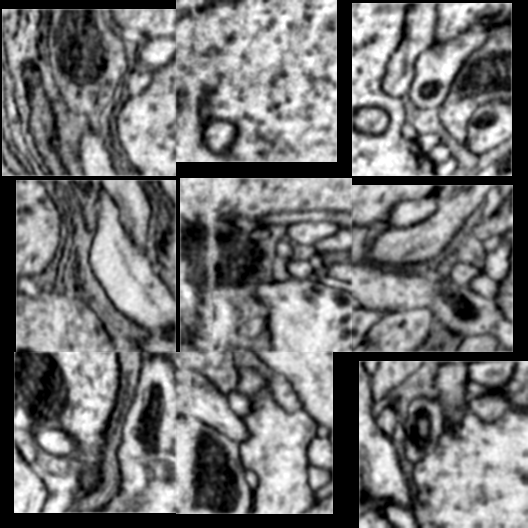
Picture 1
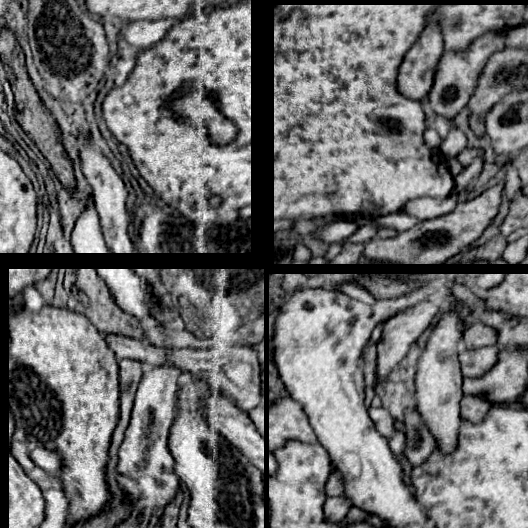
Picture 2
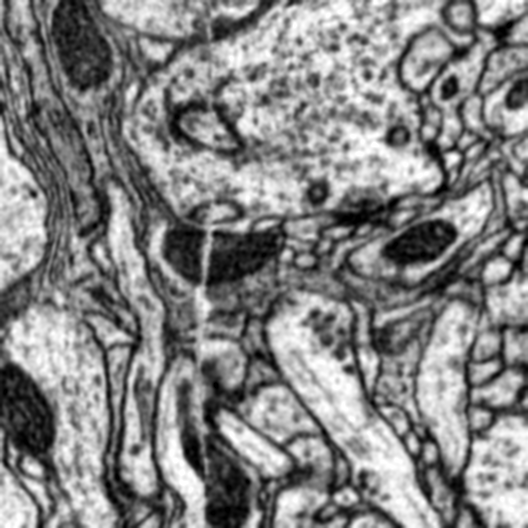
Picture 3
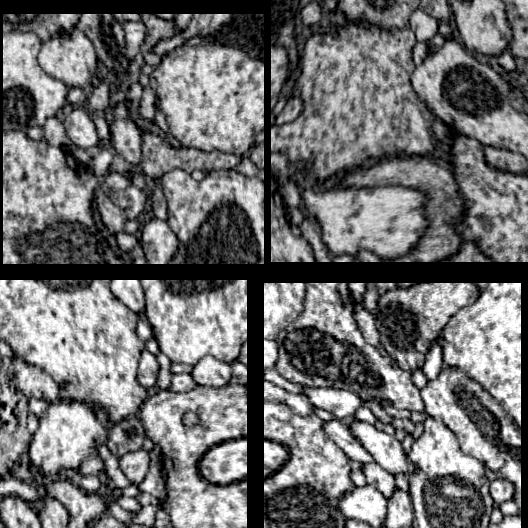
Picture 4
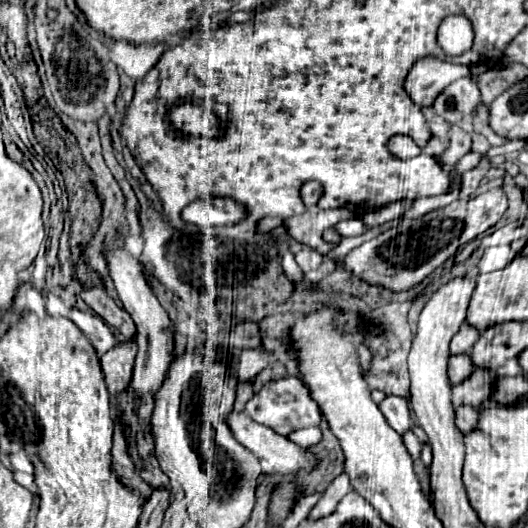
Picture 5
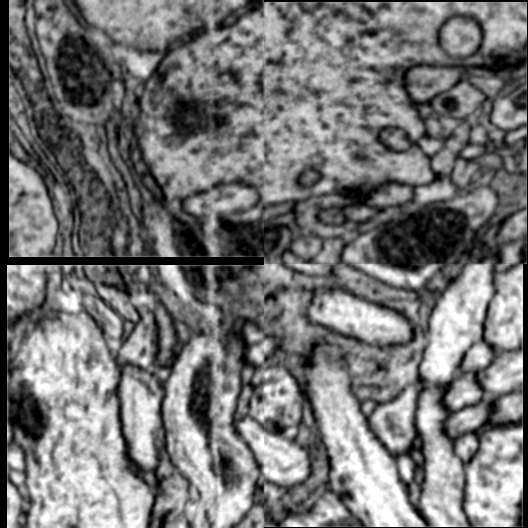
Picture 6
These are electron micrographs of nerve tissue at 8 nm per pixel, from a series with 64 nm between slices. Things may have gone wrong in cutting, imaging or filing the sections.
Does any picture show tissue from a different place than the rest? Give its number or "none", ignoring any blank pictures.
4

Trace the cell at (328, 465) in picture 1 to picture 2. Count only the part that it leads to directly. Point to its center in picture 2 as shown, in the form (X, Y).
(334, 486)

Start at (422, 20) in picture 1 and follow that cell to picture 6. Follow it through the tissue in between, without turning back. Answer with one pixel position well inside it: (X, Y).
(425, 82)

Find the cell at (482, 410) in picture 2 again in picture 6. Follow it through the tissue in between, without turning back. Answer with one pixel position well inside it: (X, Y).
(467, 445)

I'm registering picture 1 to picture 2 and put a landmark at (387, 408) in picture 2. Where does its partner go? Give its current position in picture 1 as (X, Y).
(395, 408)

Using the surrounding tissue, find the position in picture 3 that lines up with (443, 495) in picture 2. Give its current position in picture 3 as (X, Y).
(448, 490)

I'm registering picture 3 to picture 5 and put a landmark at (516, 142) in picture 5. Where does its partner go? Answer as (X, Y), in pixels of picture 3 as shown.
(507, 133)

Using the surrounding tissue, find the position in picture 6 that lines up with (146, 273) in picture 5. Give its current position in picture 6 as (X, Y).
(153, 270)

